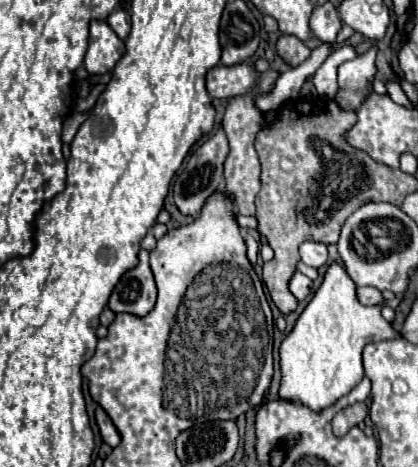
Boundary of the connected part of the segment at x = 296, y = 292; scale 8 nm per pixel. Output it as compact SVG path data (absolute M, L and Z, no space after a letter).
M297 270L297 272L293 274L293 278L289 280L289 290L293 292L293 296L295 296L297 300L307 298L309 292L311 292L311 288L313 288L313 282L311 282L307 276L303 276L299 270Z

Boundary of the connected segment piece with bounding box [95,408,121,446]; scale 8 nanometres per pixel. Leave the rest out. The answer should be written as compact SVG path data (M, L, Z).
M97 408L97 410L95 410L95 422L97 422L97 426L99 426L99 432L101 432L103 442L109 444L109 446L117 446L119 440L121 440L121 436L119 436L117 428L113 426L111 418L105 414L103 408Z

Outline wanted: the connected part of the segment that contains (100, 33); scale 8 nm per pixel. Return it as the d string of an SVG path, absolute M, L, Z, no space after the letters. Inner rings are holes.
M91 22L89 48L83 62L85 70L91 76L101 76L113 70L123 52L125 52L123 40L117 38L117 34L109 28L107 22Z

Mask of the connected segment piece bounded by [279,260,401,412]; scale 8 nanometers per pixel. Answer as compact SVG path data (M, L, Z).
M339 260L331 262L319 290L281 344L279 396L299 400L319 412L359 384L363 378L361 350L365 344L399 336L401 334L381 316L381 308L367 308L359 302L357 286L345 266Z

